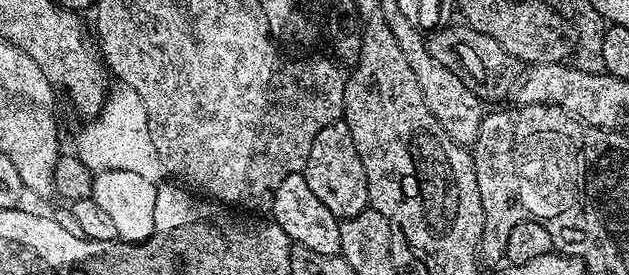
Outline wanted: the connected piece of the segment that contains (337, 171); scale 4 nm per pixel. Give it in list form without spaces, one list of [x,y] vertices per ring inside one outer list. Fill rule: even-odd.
[[[344,122],[326,125],[326,129],[314,137],[314,145],[310,145],[310,157],[302,173],[318,201],[322,201],[322,205],[326,205],[337,219],[343,221],[369,210],[366,169],[362,169],[358,149],[354,149],[354,137],[350,137],[350,129]]]

